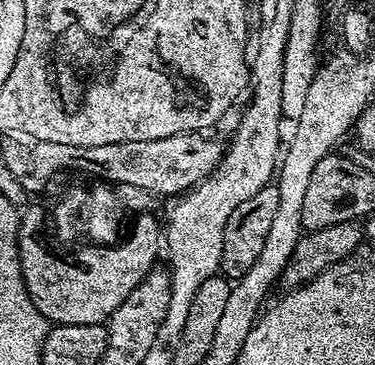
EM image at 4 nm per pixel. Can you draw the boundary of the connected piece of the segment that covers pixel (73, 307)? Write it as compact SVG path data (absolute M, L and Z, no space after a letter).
M35 207L22 208L19 217L19 264L23 270L23 280L27 286L27 291L31 294L33 305L52 324L58 325L97 325L106 324L111 314L137 289L137 285L143 283L143 278L156 266L155 246L161 243L161 223L151 215L143 215L135 223L135 228L131 231L131 236L124 243L119 243L116 247L103 247L107 245L79 245L74 248L72 255L67 255L62 259L59 255L47 251L45 244L39 240L39 230L43 227L43 215Z

